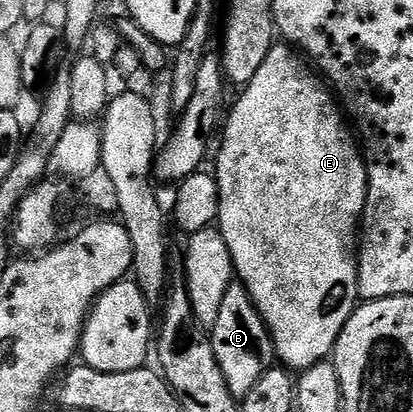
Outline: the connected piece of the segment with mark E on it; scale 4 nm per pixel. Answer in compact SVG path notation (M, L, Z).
M288 44L273 45L271 52L267 52L267 60L263 60L259 72L255 72L253 79L238 93L241 95L238 96L237 103L234 104L233 111L229 114L229 119L227 119L228 114L224 119L225 135L221 138L221 151L217 154L217 170L215 169L219 188L219 212L216 220L219 233L223 236L223 240L227 240L233 269L240 285L247 288L259 316L269 329L269 335L273 337L273 349L280 365L293 372L311 368L315 364L326 361L332 355L333 346L339 340L339 332L343 324L347 324L347 320L359 305L355 243L359 238L359 219L365 213L365 197L369 187L369 177L365 171L362 151L351 130L351 135L349 135L349 130L345 127L347 118L338 99L326 89L322 79L316 73L309 74L308 69L310 70L310 67L306 59L294 47Z

